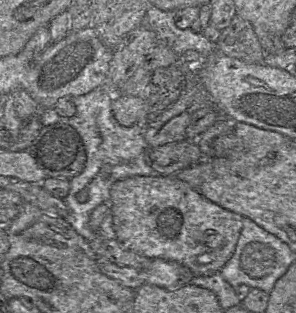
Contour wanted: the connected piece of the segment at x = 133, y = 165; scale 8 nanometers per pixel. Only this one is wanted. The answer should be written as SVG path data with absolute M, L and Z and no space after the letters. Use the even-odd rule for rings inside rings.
M98 87L91 92L70 98L76 107L76 113L69 119L62 119L54 108L46 109L40 116L42 126L59 121L70 124L79 133L86 151L86 163L83 171L69 179L68 195L63 199L67 207L65 220L87 241L92 241L97 232L89 225L91 212L100 204L108 203L112 185L121 179L133 176L154 176L157 173L149 164L148 144L138 125L121 126L115 119L111 104L114 93L108 87Z

